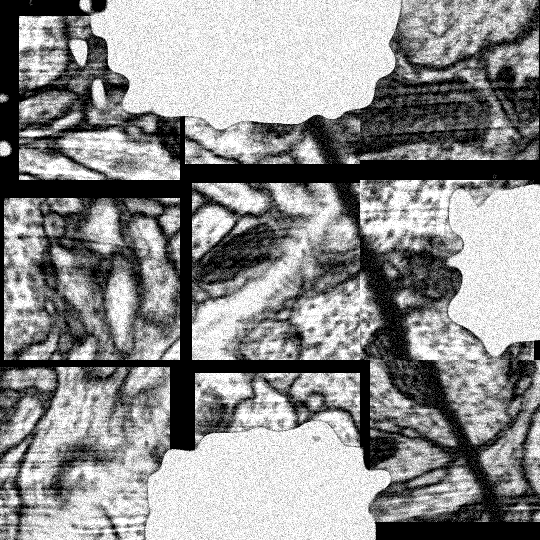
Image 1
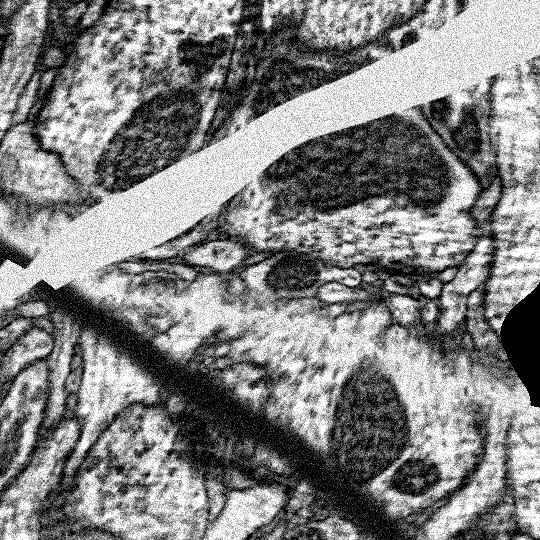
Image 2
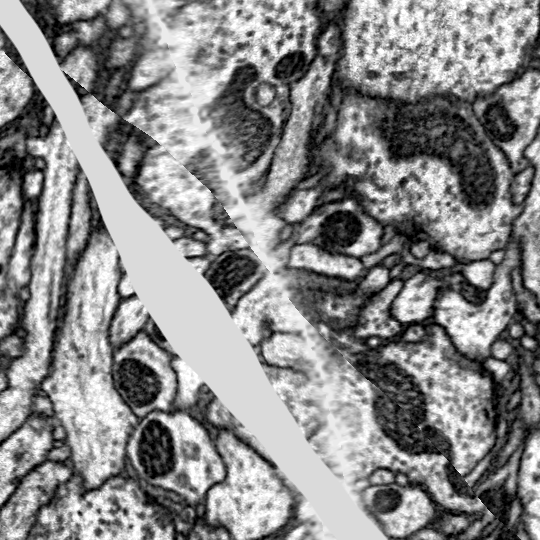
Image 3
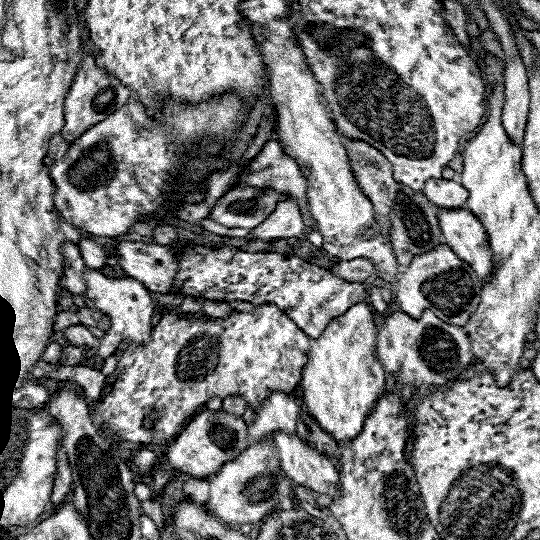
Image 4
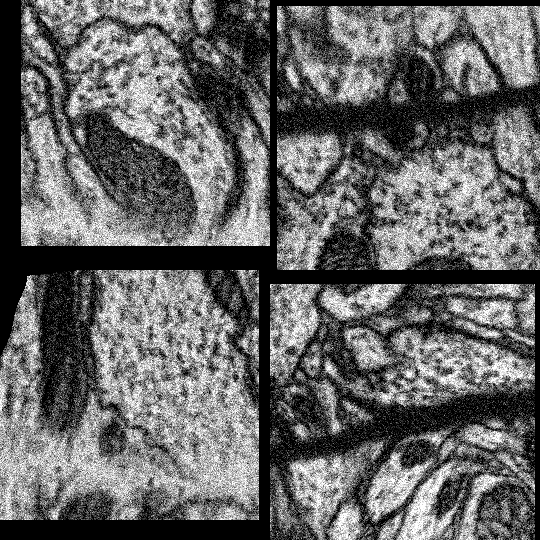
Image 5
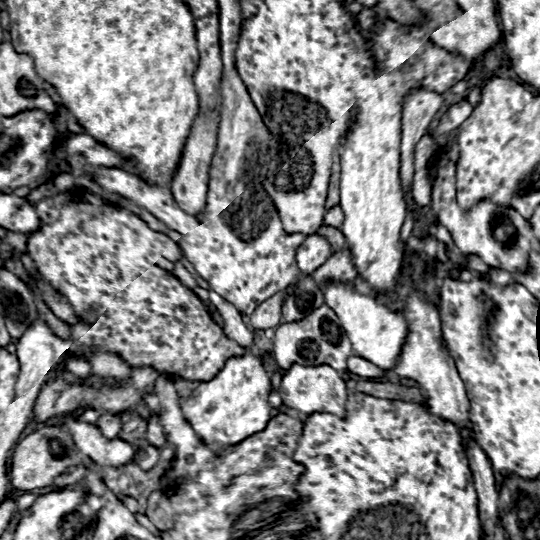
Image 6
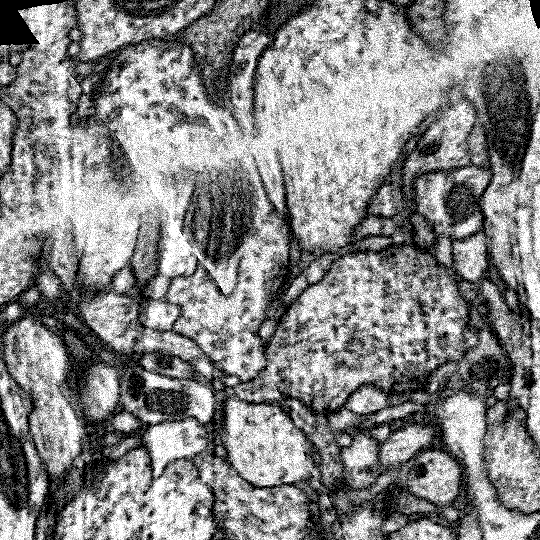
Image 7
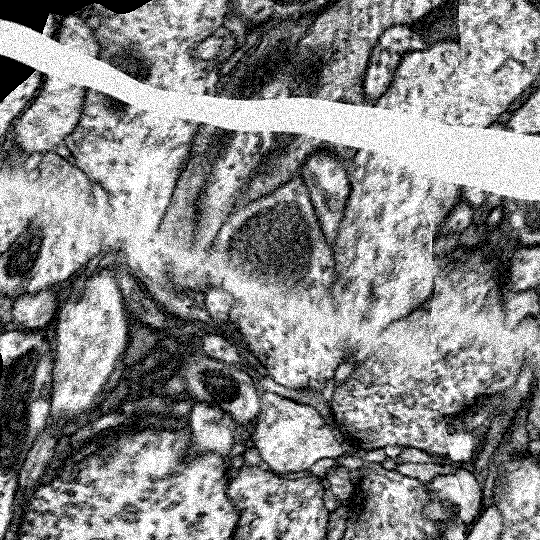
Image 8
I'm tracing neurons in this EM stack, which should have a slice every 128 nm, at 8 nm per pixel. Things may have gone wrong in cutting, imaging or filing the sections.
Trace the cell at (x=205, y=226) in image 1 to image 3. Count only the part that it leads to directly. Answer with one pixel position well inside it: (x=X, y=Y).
(x=131, y=316)

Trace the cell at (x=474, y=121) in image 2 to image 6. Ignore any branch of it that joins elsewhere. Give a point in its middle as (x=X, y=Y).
(x=14, y=87)

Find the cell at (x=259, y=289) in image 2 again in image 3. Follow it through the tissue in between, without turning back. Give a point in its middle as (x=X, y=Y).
(x=340, y=228)

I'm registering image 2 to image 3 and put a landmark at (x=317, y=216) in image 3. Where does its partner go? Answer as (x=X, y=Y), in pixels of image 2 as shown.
(x=274, y=261)

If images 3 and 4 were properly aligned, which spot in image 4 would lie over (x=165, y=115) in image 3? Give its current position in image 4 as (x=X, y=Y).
(x=447, y=61)

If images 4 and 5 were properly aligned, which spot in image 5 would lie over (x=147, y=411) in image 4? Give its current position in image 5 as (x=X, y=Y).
(x=340, y=469)

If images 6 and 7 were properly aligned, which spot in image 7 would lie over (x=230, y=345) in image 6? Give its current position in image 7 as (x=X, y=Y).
(x=272, y=400)

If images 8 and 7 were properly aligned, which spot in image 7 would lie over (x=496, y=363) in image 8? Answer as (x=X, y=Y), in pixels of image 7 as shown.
(x=455, y=339)

